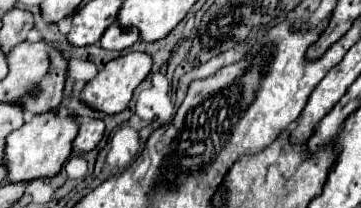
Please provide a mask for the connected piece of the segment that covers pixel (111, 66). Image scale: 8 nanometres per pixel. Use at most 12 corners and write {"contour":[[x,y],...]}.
{"contour":[[127,52],[107,62],[81,98],[105,114],[123,112],[153,58]]}

